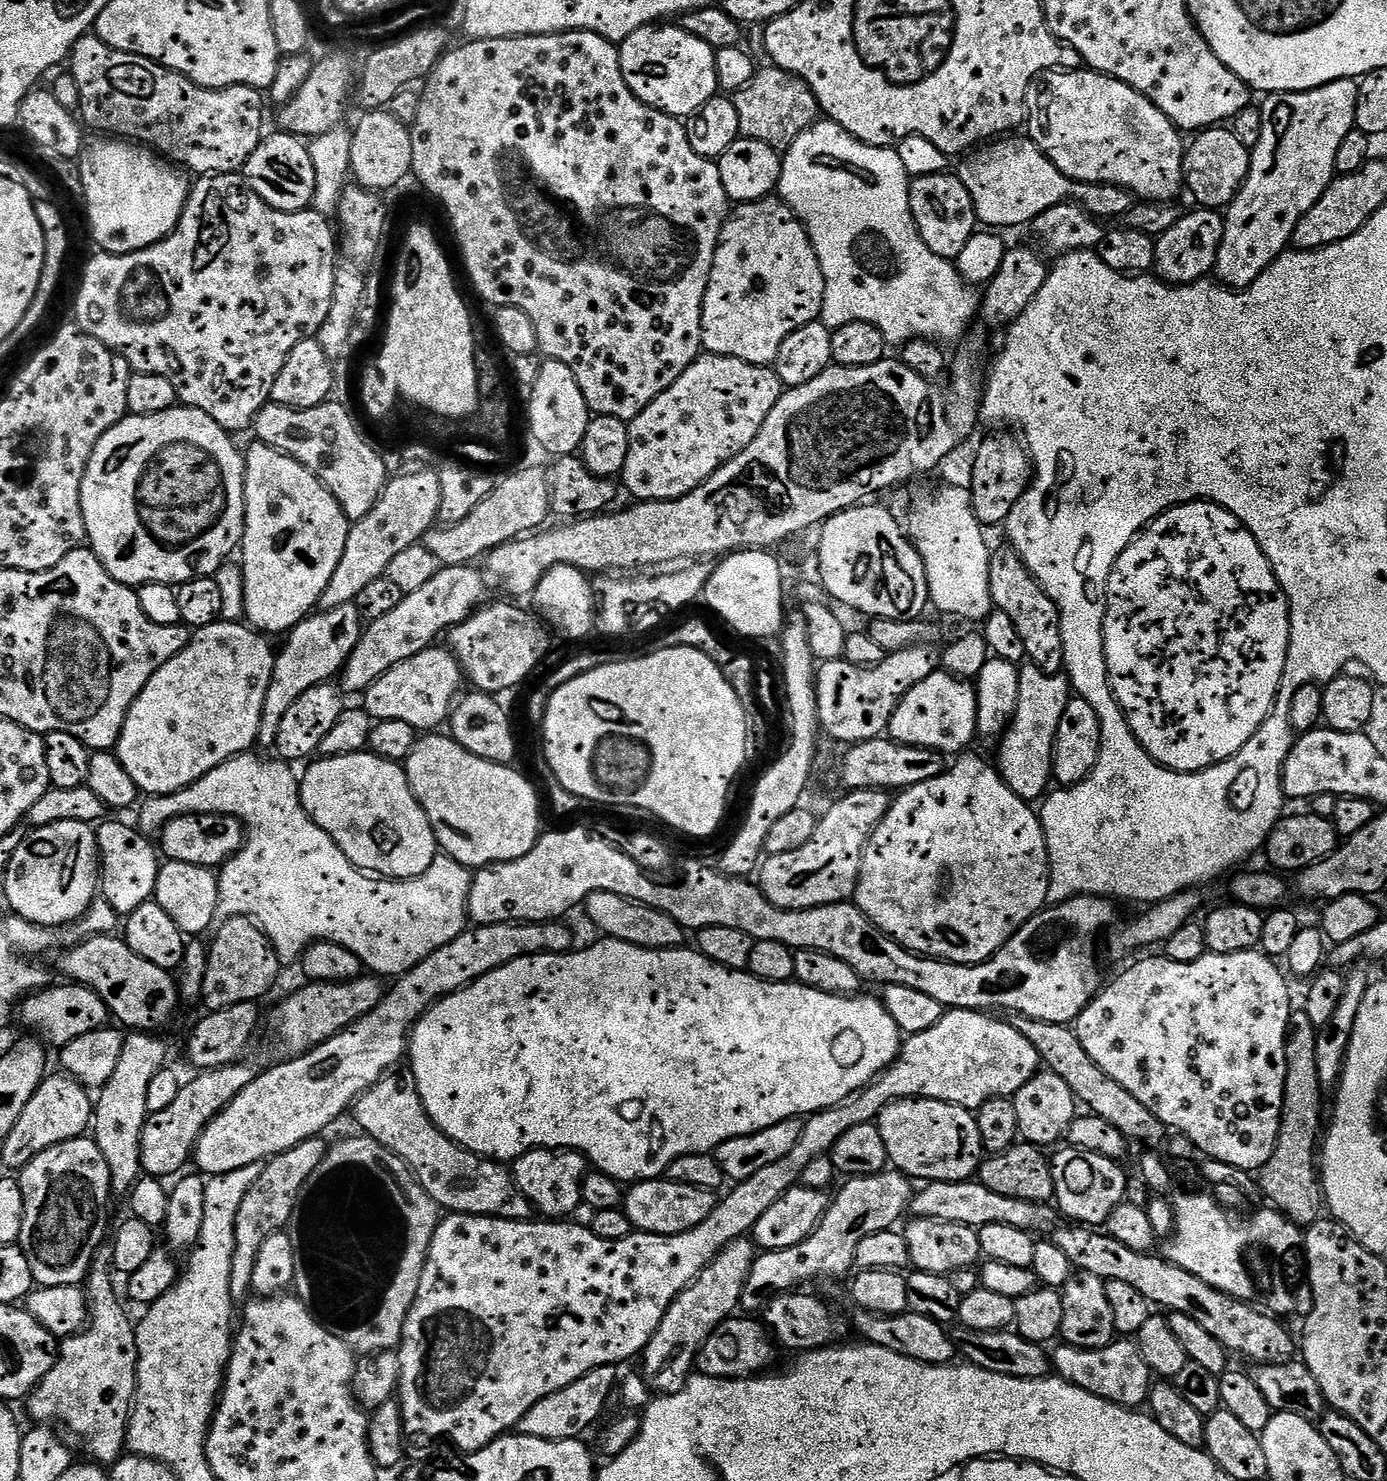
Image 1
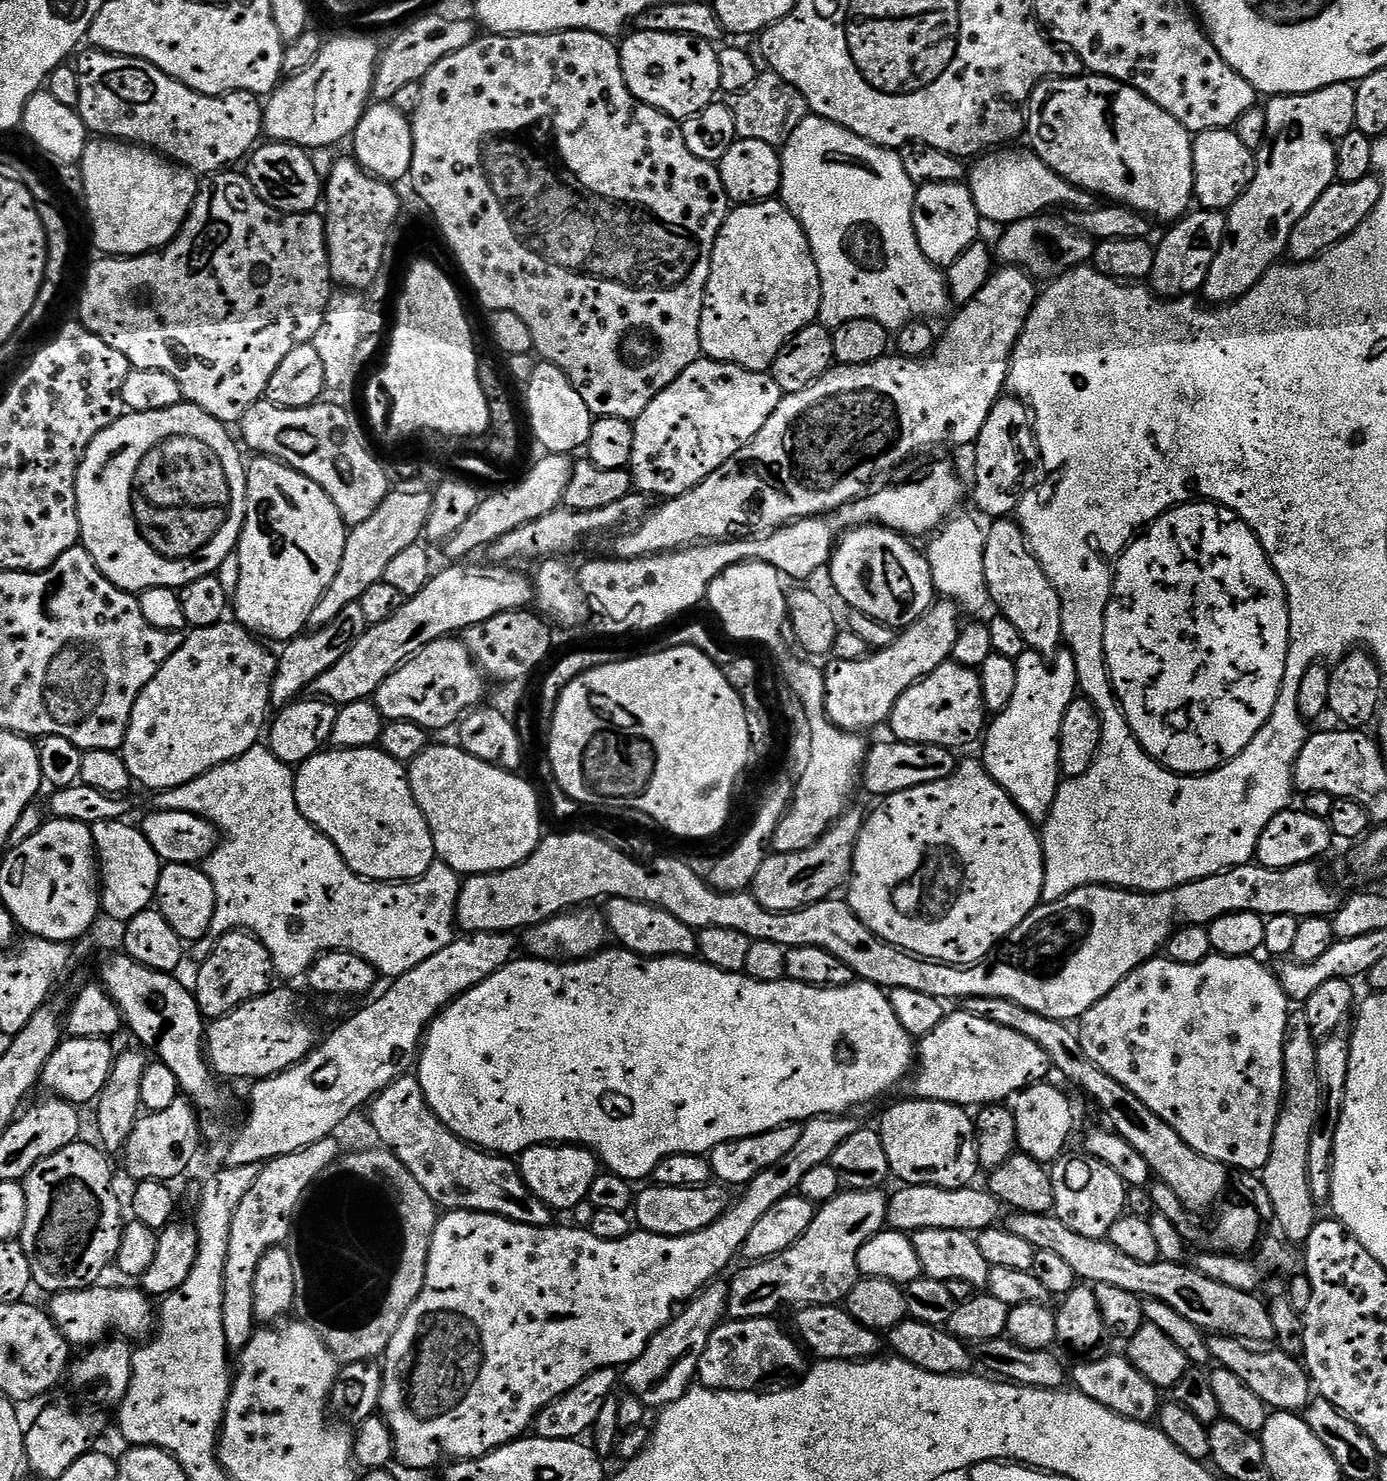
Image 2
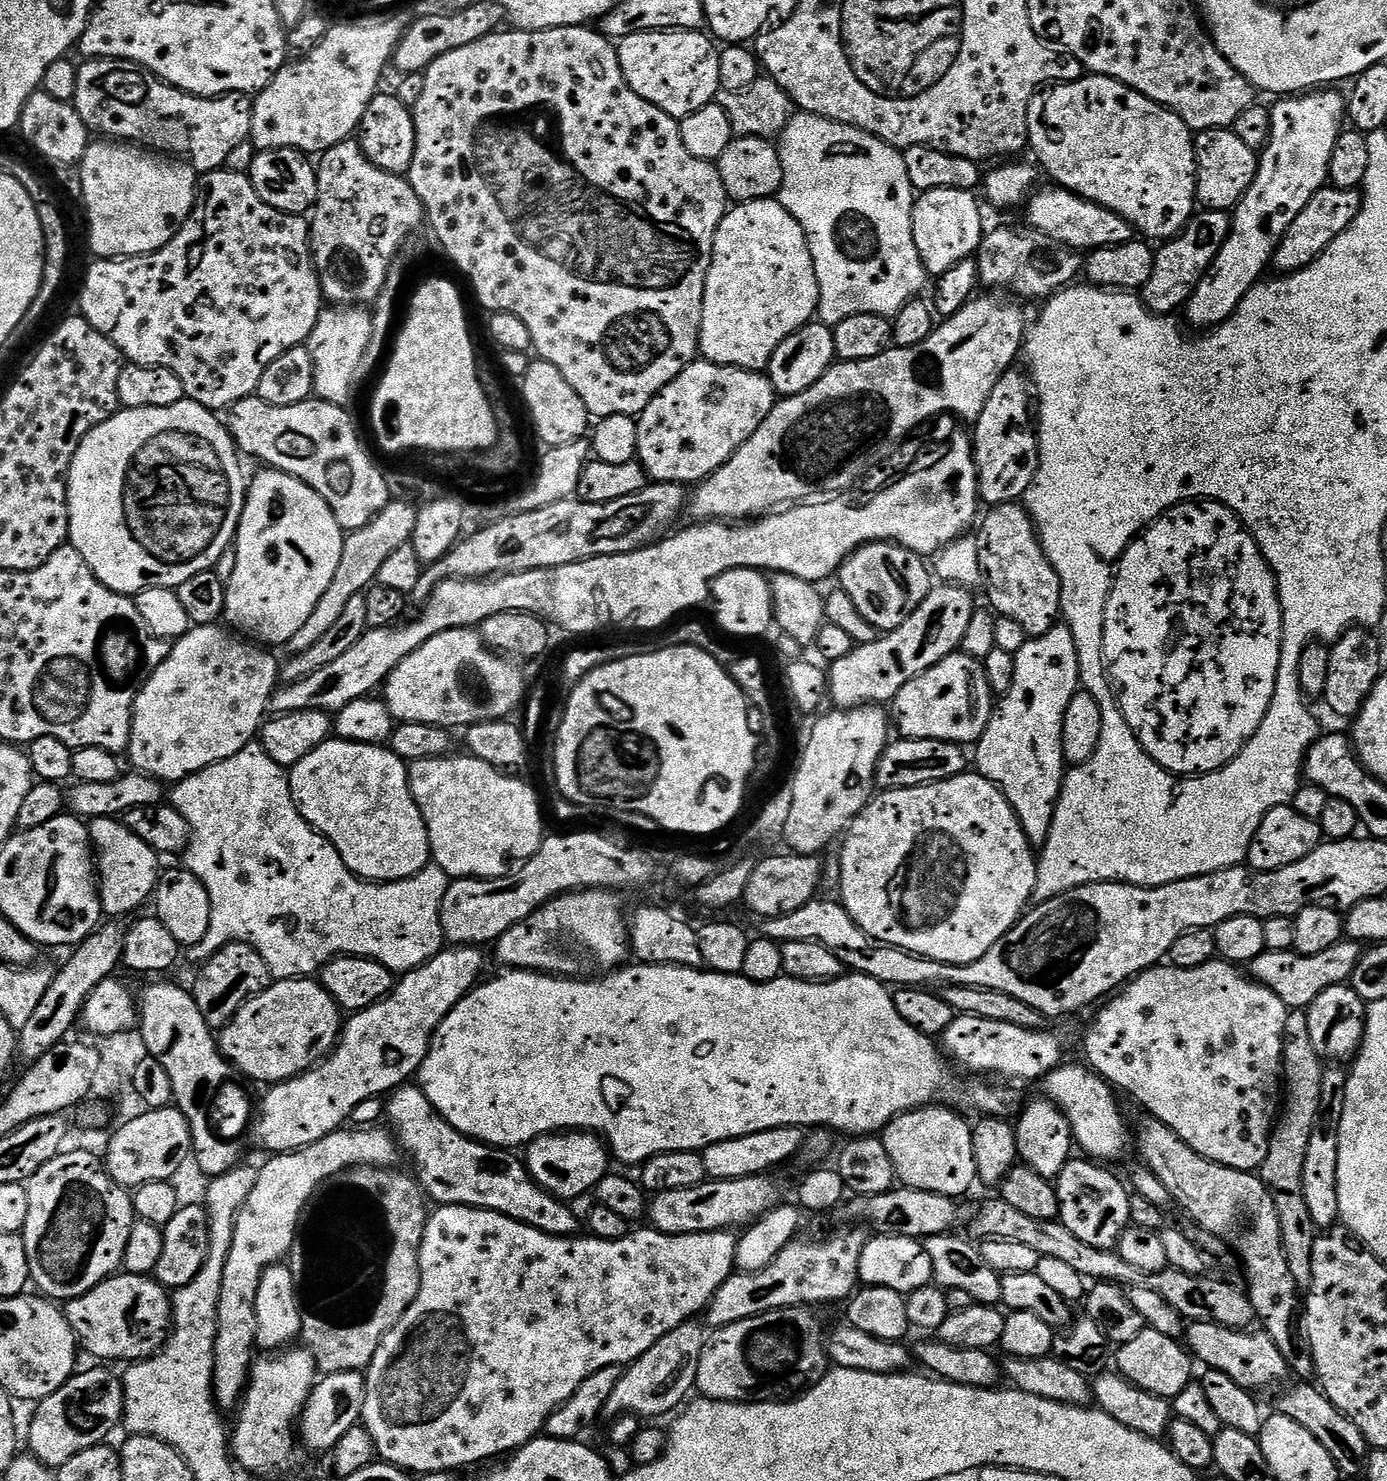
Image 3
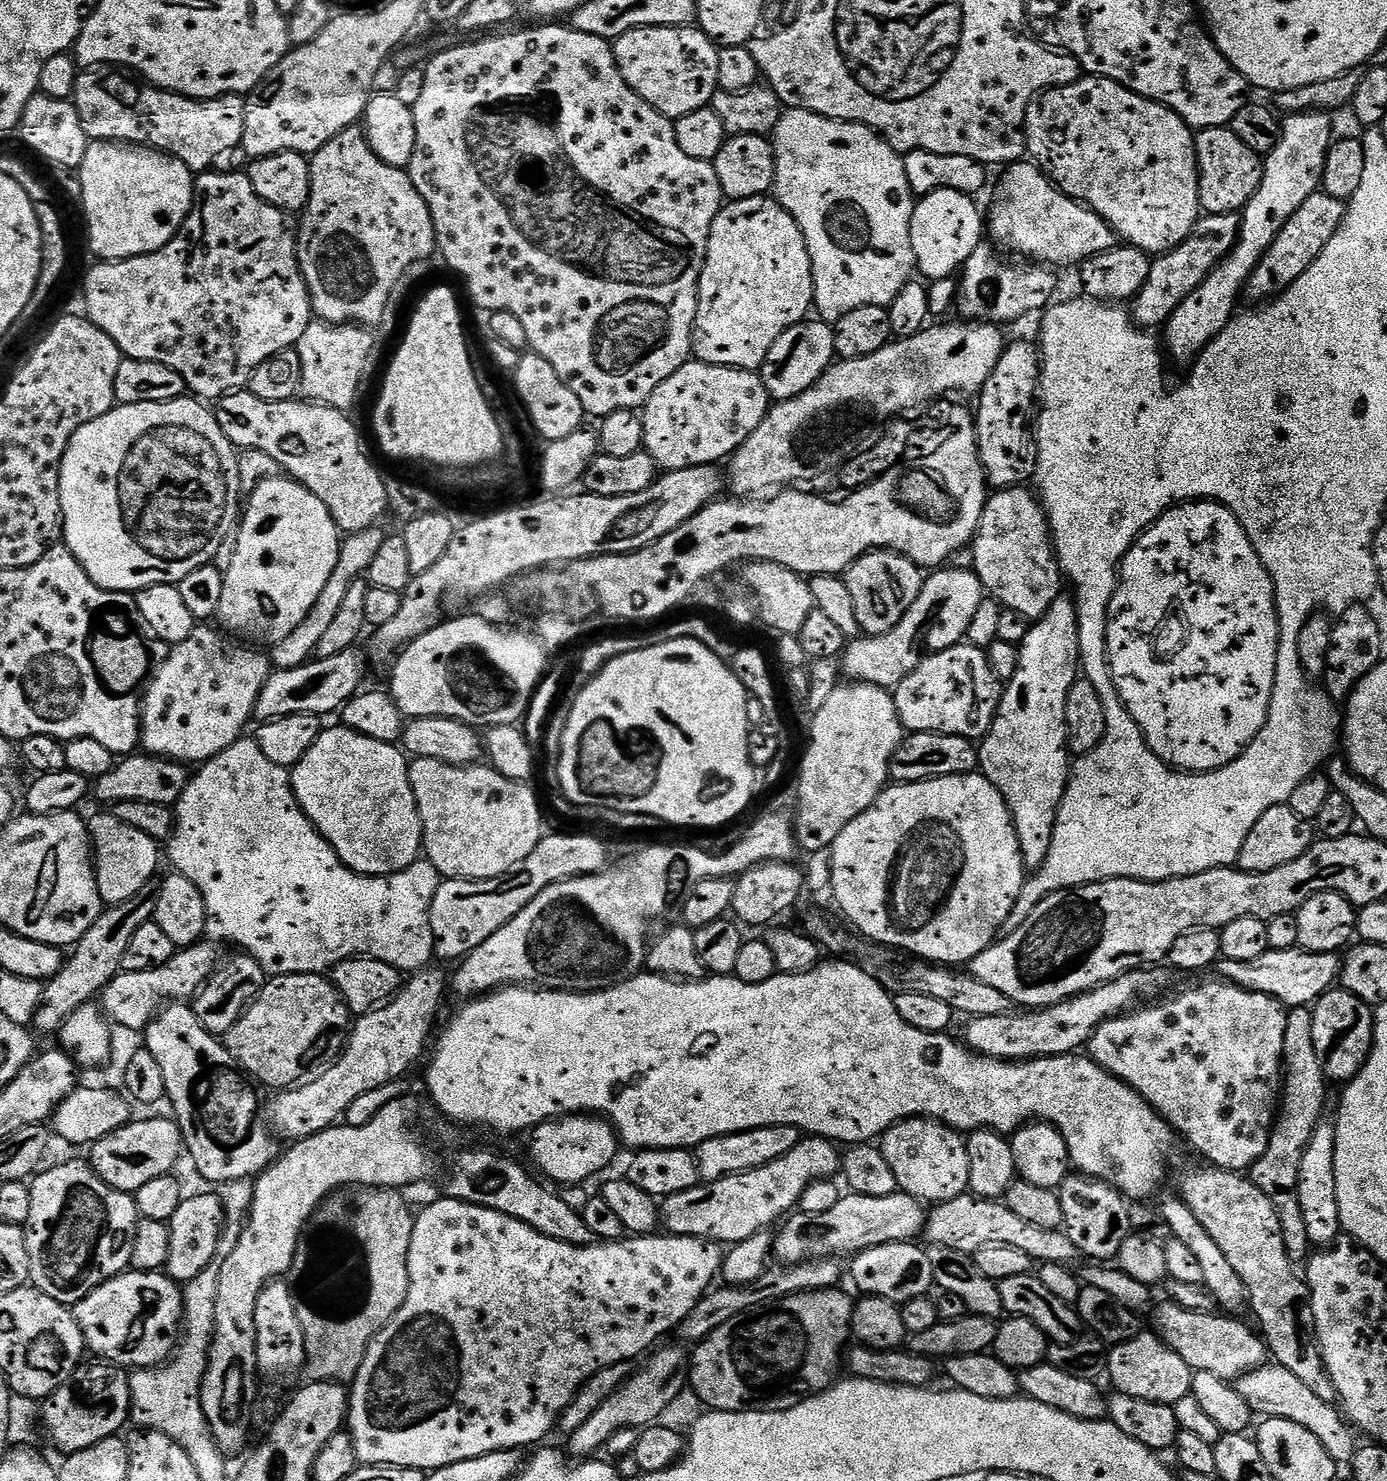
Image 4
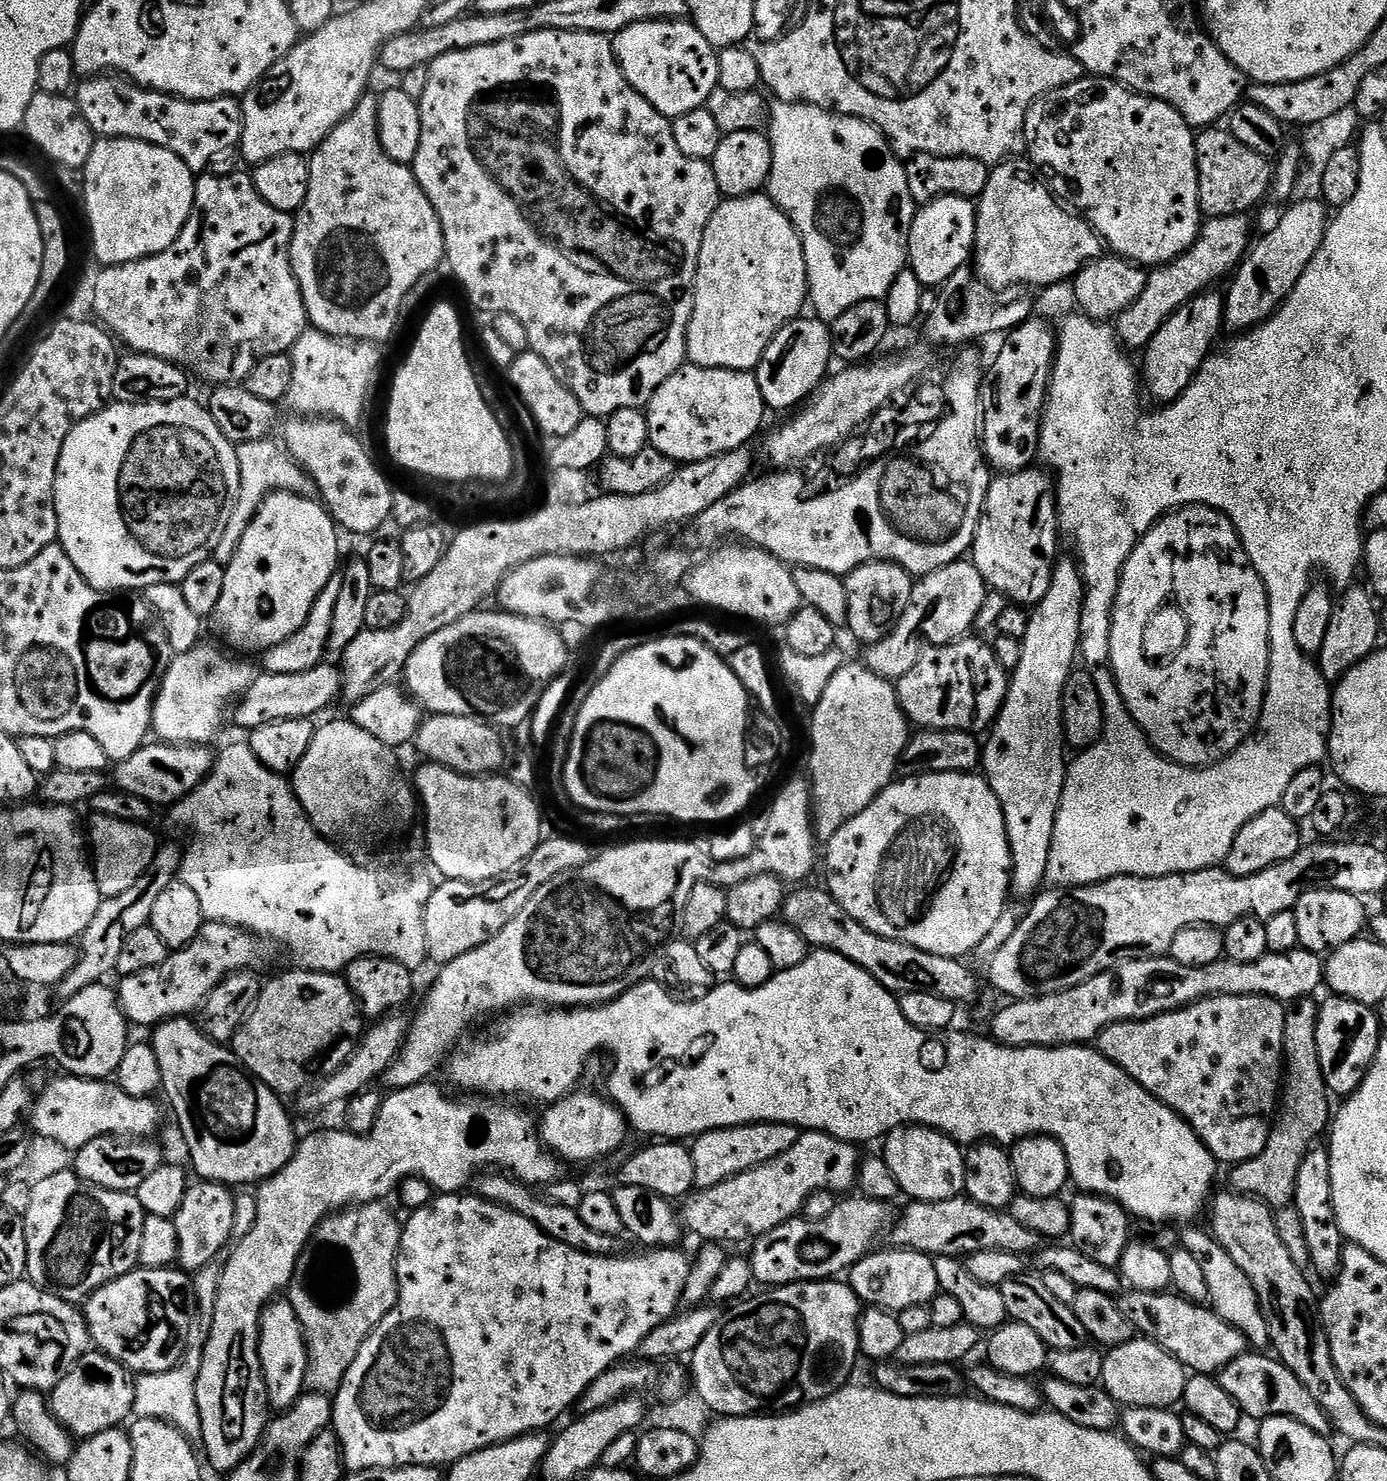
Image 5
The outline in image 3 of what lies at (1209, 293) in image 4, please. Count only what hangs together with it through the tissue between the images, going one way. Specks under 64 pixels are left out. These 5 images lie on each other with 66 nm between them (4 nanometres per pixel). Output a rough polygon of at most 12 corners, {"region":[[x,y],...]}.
{"region":[[1336,90],[1280,98],[1250,190],[1188,299],[1224,324],[1329,183]]}

